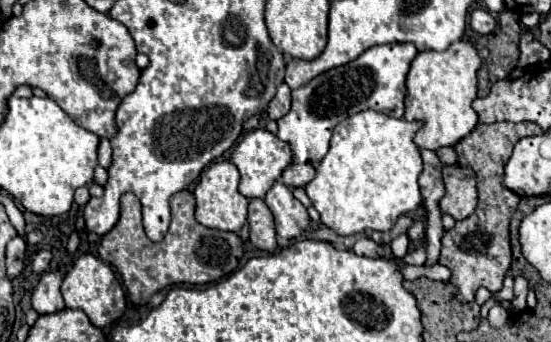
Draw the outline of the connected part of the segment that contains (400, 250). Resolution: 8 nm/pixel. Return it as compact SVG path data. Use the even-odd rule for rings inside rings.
M405 234L397 236L393 242L391 242L391 250L395 254L395 258L403 258L407 254L407 248L409 248L409 238Z

